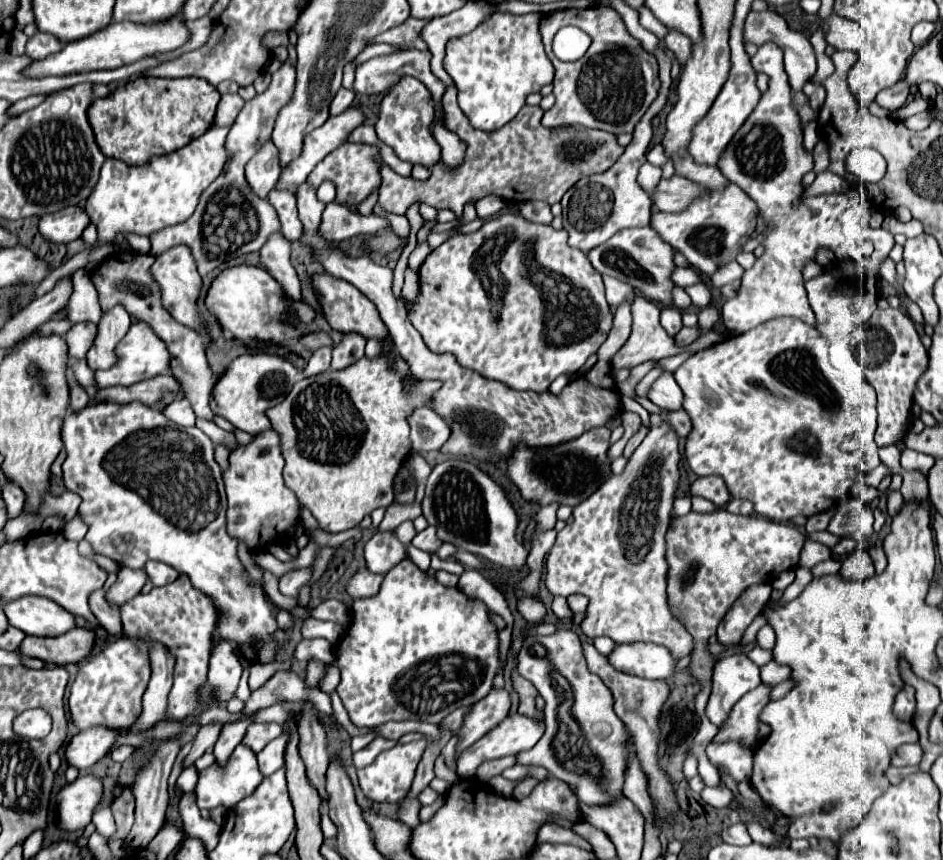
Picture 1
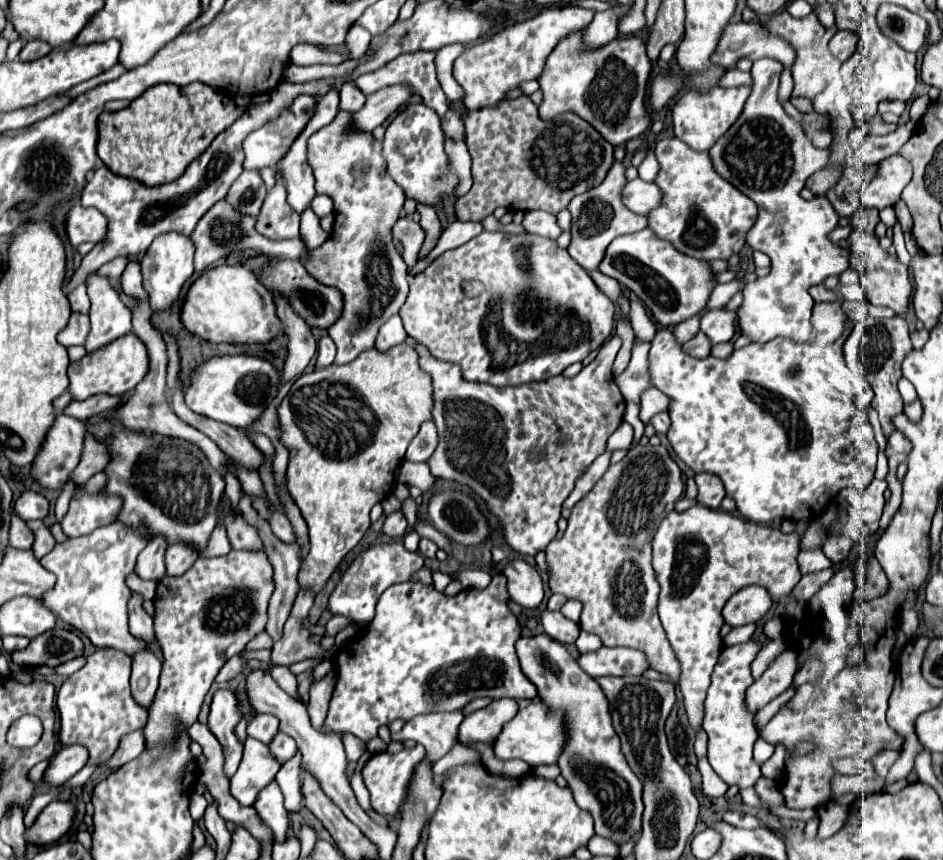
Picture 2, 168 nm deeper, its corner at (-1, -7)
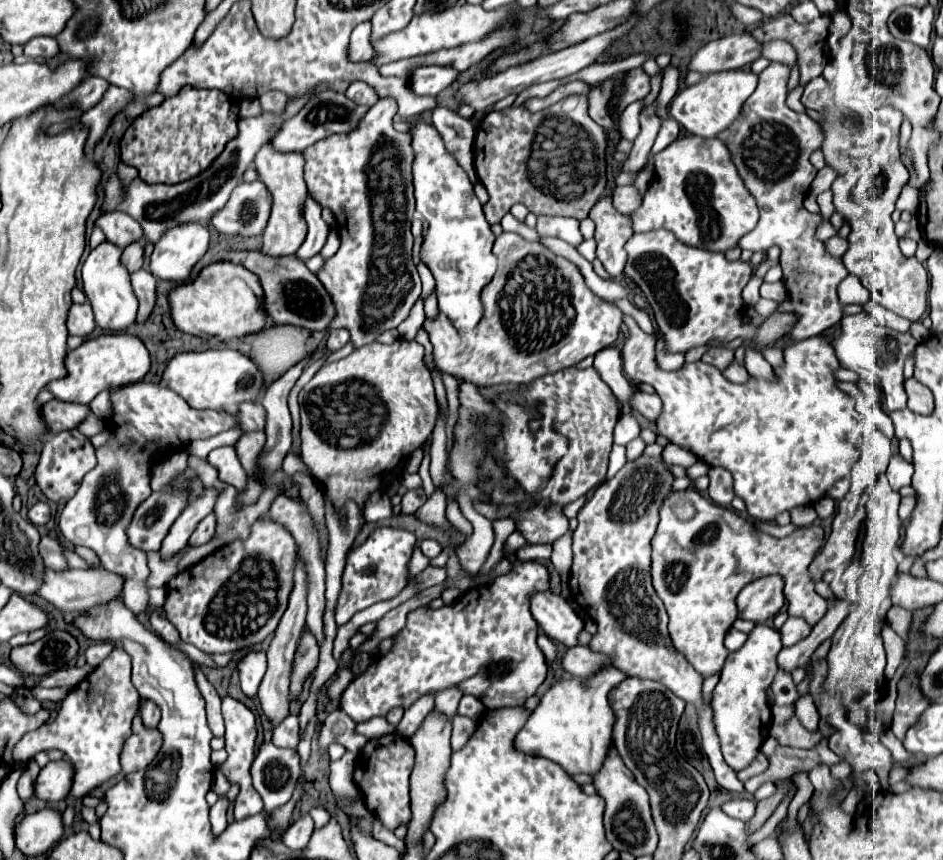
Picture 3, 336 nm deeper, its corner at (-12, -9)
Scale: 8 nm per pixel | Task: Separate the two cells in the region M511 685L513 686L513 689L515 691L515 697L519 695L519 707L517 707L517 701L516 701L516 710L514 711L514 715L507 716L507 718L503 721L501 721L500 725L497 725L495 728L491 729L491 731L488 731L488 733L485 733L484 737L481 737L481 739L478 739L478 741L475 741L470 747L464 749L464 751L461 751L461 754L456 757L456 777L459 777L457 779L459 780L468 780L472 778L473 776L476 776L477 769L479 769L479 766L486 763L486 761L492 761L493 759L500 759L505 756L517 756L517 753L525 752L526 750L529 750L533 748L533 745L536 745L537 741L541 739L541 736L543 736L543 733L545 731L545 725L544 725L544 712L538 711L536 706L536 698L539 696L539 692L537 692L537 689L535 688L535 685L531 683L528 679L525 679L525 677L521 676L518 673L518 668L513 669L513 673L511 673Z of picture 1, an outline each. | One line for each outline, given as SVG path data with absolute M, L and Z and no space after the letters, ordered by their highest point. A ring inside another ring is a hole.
M518 668L513 669L513 673L511 673L511 685L515 691L515 697L519 695L519 707L517 707L516 701L516 711L537 722L542 722L545 715L544 712L537 709L536 698L539 696L539 692L537 692L535 685L521 676L518 673Z
M514 711L514 715L507 716L507 718L501 721L500 725L485 733L484 737L475 741L470 747L461 751L461 754L456 757L456 777L459 780L468 780L473 776L476 776L479 766L486 763L486 761L492 761L493 759L500 759L505 756L517 756L517 753L525 752L533 748L537 741L541 739L545 731L544 722L537 722L532 718L526 717Z

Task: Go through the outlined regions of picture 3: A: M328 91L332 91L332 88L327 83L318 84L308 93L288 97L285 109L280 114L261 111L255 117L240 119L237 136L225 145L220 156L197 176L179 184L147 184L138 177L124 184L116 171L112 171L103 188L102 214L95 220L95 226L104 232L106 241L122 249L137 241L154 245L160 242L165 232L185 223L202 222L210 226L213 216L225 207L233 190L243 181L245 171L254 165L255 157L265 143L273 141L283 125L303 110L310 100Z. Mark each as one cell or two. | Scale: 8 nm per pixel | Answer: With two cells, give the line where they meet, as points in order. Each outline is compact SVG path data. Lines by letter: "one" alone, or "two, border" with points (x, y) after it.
A: two, border (102, 213), (116, 210), (127, 213), (140, 226), (142, 240)

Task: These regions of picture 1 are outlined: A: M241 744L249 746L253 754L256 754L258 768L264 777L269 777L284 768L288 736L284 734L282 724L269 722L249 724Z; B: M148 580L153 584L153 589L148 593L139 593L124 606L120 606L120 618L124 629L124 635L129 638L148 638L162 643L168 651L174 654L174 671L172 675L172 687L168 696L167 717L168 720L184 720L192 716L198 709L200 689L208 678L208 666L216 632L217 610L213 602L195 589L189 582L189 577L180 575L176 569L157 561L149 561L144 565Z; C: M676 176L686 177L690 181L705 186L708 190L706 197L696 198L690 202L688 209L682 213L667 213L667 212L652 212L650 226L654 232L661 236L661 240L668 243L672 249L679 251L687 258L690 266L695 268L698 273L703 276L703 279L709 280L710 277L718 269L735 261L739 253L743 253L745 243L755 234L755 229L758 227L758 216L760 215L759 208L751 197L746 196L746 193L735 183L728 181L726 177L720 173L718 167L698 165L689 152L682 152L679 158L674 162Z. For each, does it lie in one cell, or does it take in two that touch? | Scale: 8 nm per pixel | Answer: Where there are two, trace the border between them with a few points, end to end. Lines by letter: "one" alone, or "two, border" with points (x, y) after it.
A: two, border (283, 734), (273, 738), (256, 754)
B: two, border (179, 574), (175, 580), (153, 587)
C: one

